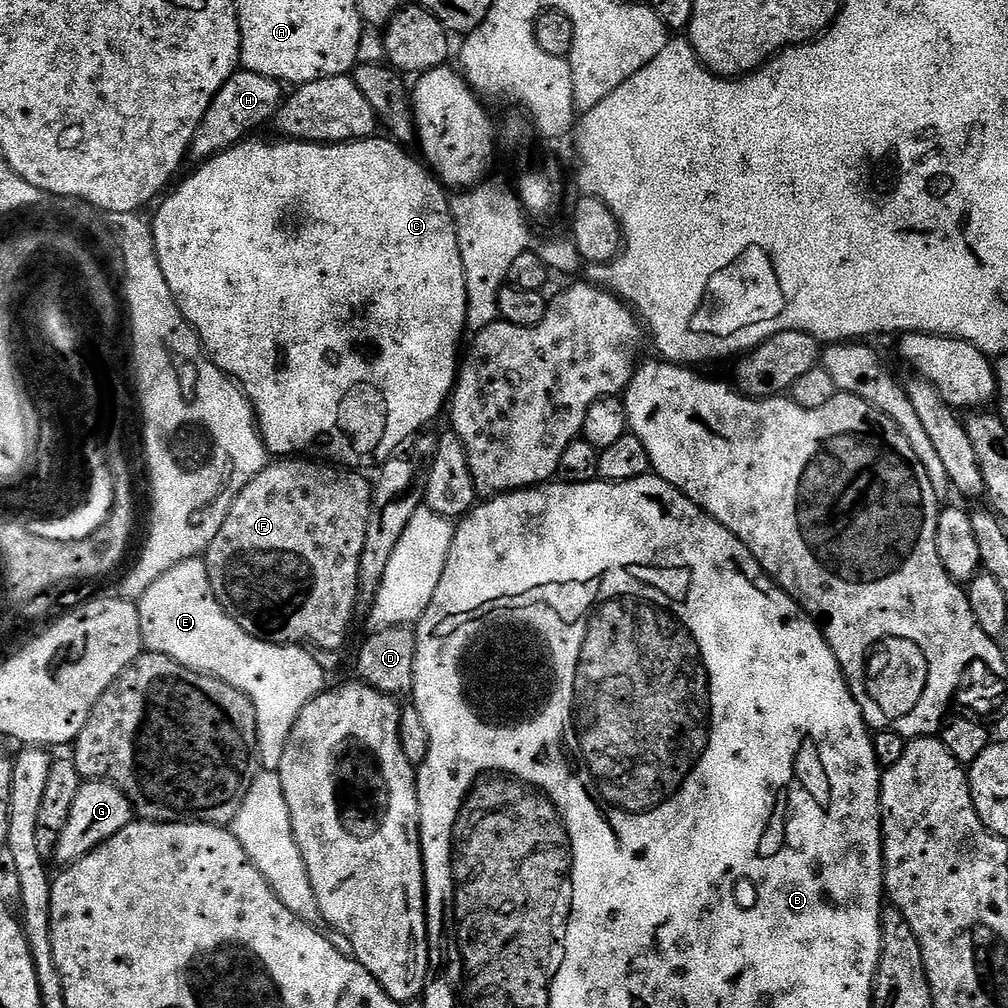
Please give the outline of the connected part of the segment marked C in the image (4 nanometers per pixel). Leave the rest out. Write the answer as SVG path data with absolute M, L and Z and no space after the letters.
M369 138L366 140L354 140L350 144L310 144L307 142L280 142L284 144L252 144L253 142L241 142L225 152L219 152L211 160L203 161L200 168L193 176L188 176L180 185L175 185L176 193L161 206L156 212L156 220L151 221L152 237L156 243L158 262L162 266L162 274L166 274L166 286L170 286L170 294L174 294L176 305L180 313L188 319L188 324L195 330L200 346L204 349L205 356L211 360L214 366L218 366L231 380L235 380L240 386L241 392L248 397L252 411L256 418L256 427L260 439L269 453L273 452L276 458L296 458L301 454L307 454L312 458L319 458L324 462L331 462L336 466L343 466L349 470L369 470L382 466L386 461L393 459L396 452L415 432L420 432L440 411L445 411L449 403L452 389L456 387L458 375L458 361L462 356L462 344L460 339L466 336L466 274L462 270L462 254L458 250L458 234L456 222L452 218L450 196L443 184L432 175L431 171L415 155L403 152L401 145L391 138Z

